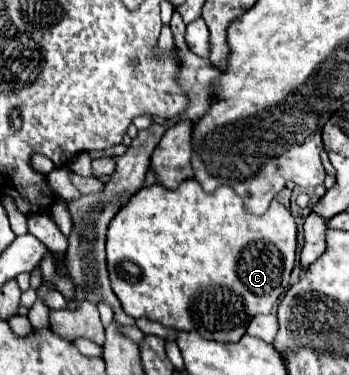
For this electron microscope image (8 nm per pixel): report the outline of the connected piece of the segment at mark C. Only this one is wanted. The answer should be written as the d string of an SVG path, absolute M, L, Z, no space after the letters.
M184 180L176 190L168 190L160 184L154 184L150 188L138 190L126 206L120 208L120 212L114 216L114 220L108 226L108 240L106 240L106 254L108 254L108 272L110 272L110 284L118 300L122 302L122 308L132 318L148 318L156 320L168 328L186 330L186 332L198 332L206 340L218 340L218 342L236 342L246 334L246 328L250 320L256 314L270 314L274 302L278 296L282 296L288 290L290 284L290 272L296 262L296 246L298 246L298 224L292 216L292 212L280 204L278 200L272 200L270 208L262 216L252 216L250 212L244 212L244 204L232 188L222 186L216 188L212 194L206 194L198 180Z

